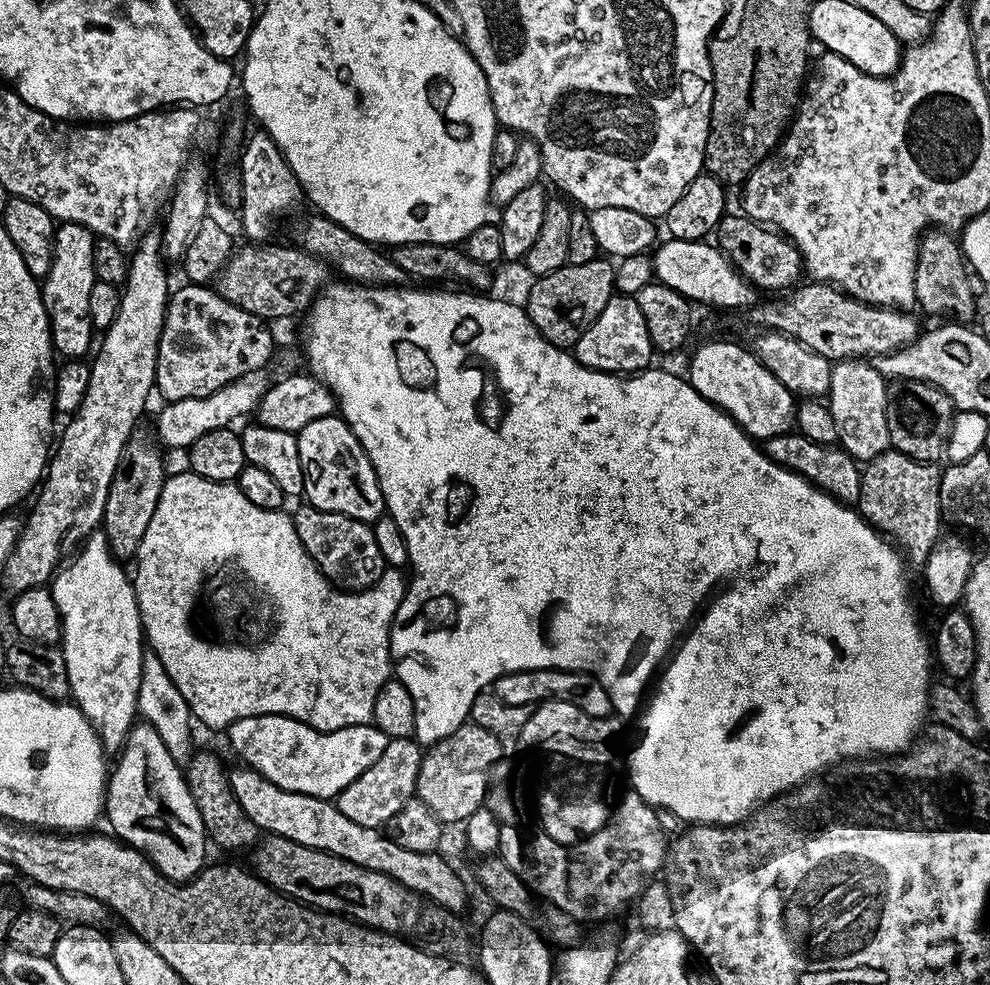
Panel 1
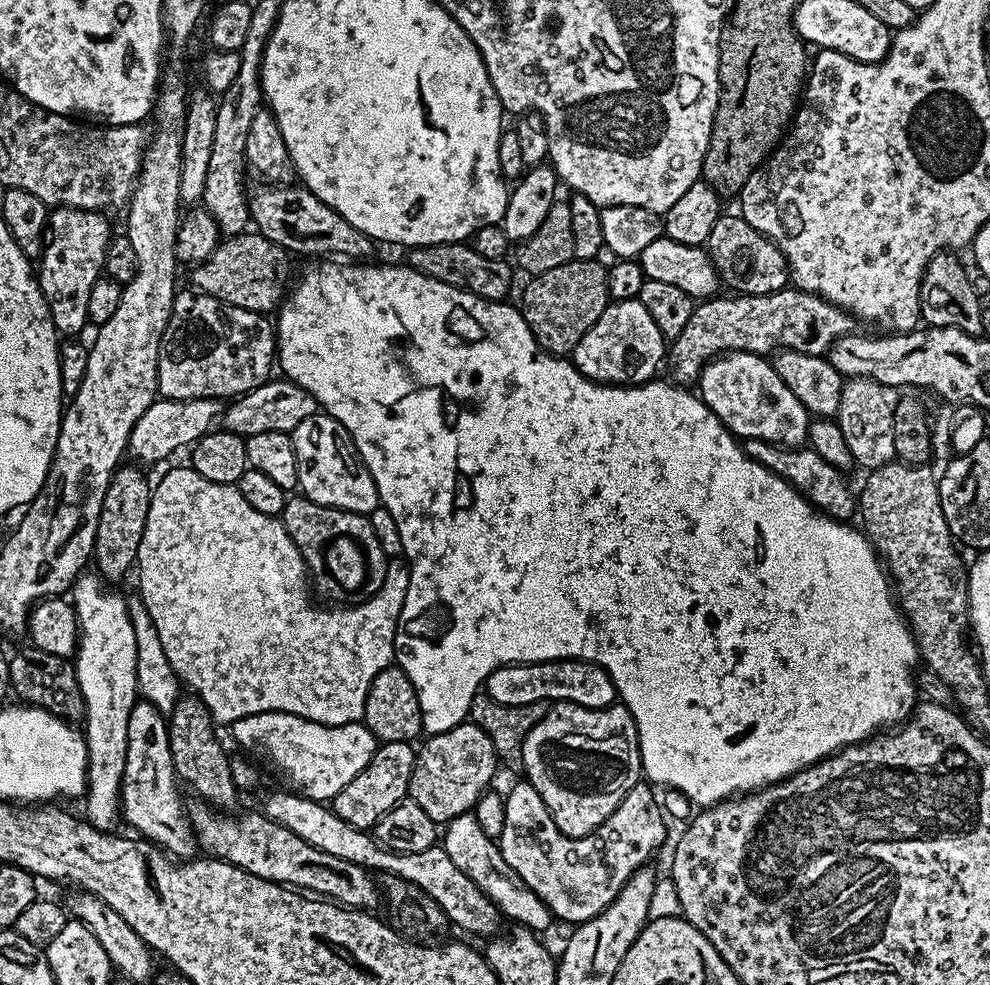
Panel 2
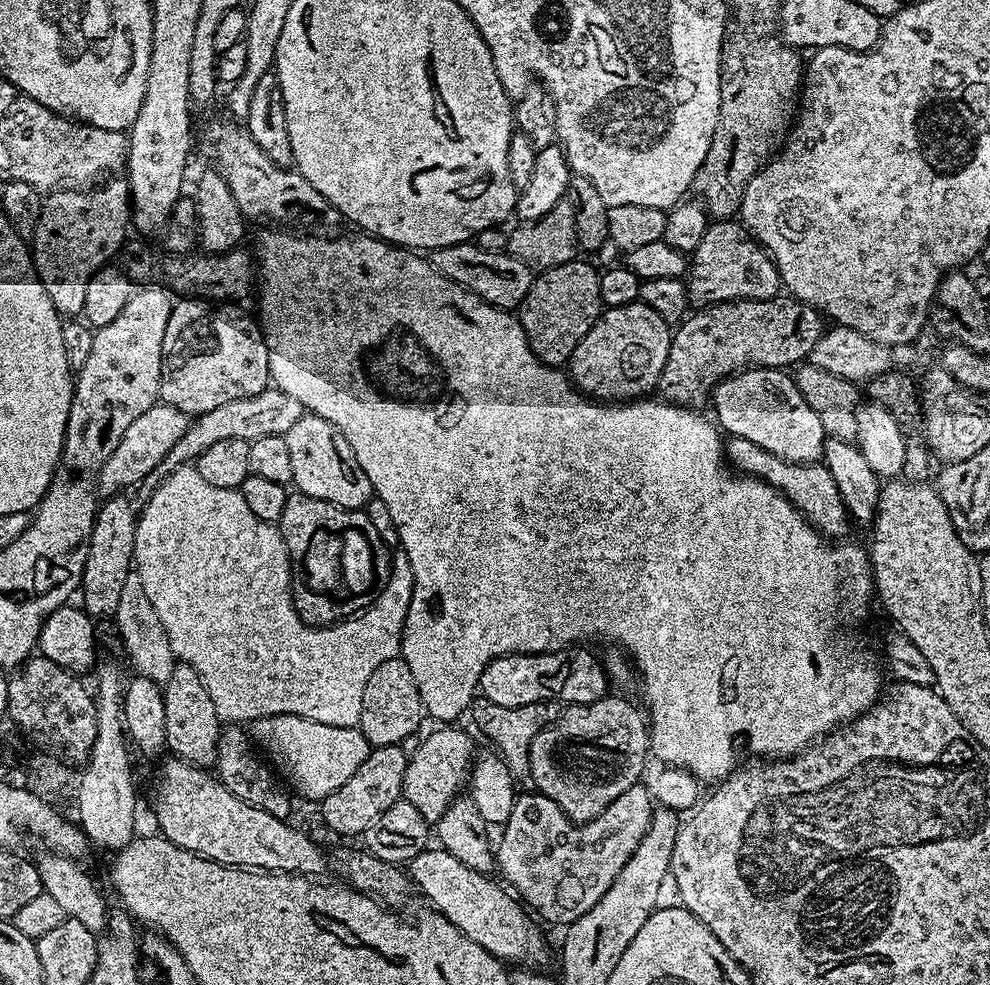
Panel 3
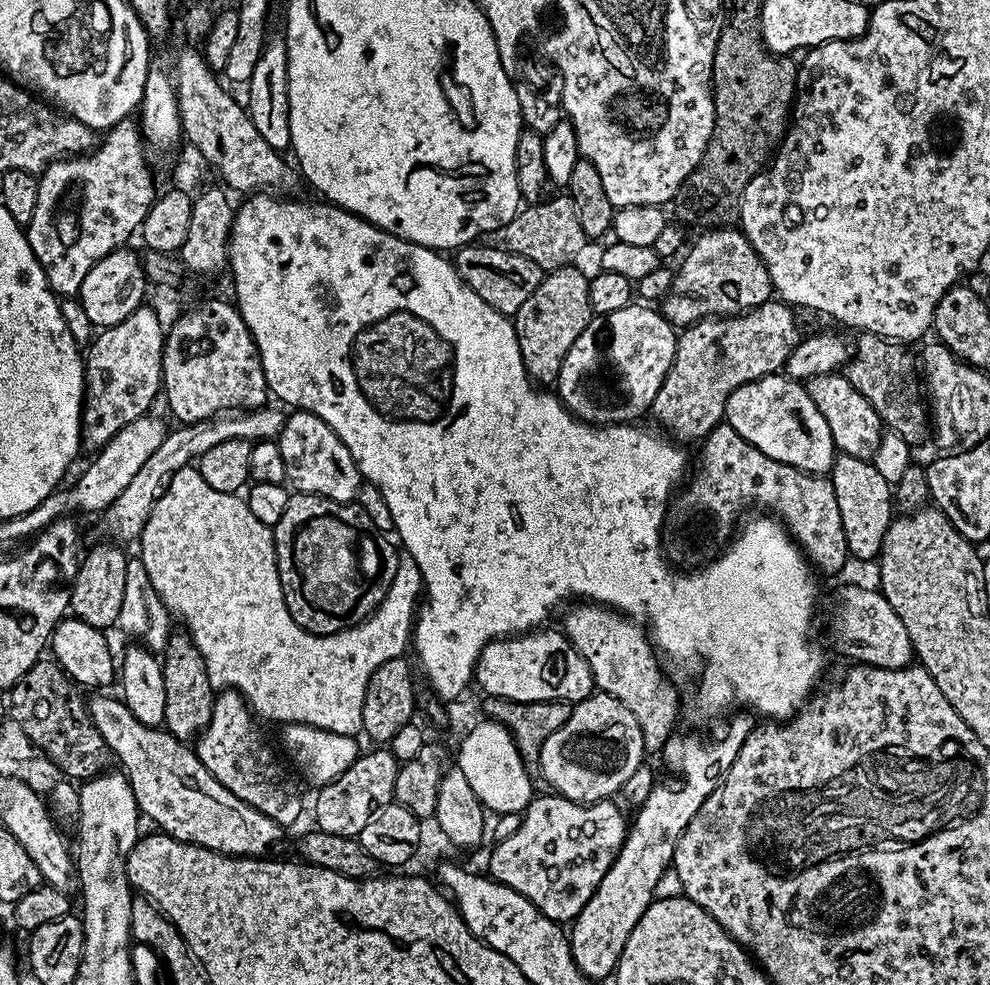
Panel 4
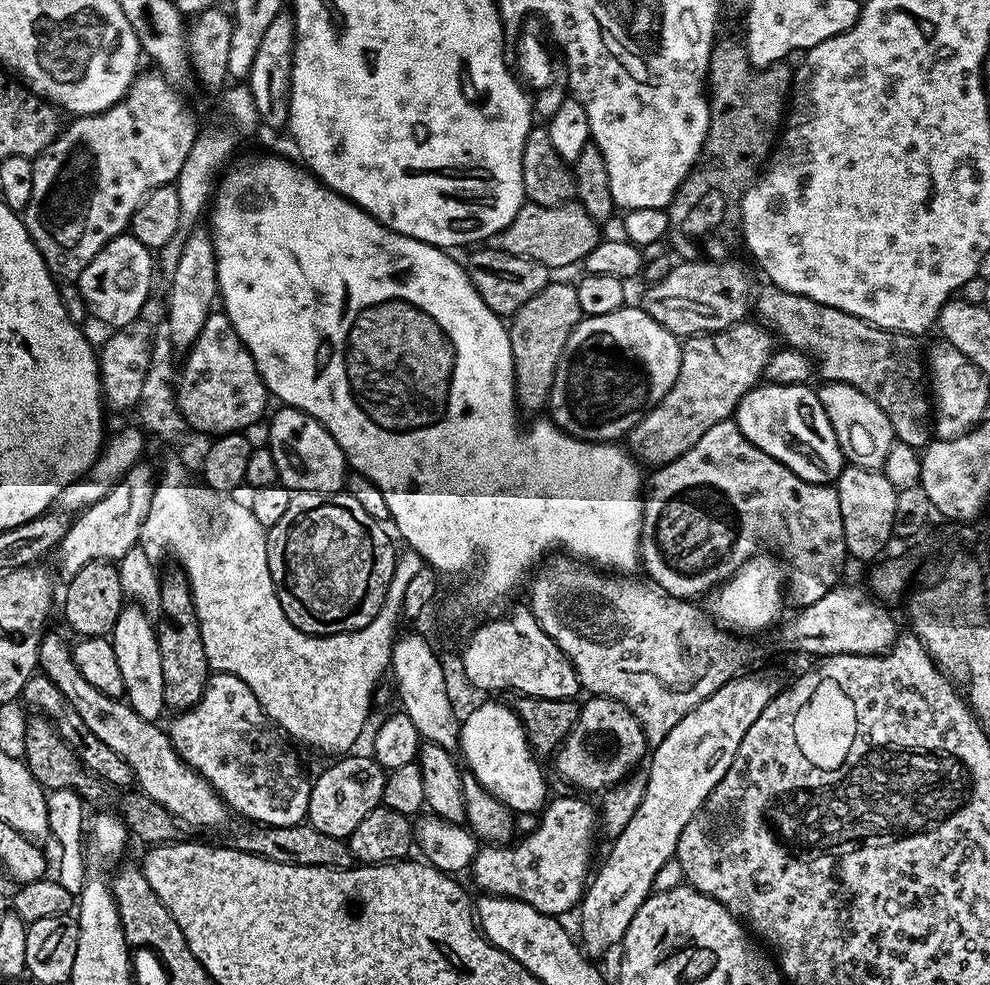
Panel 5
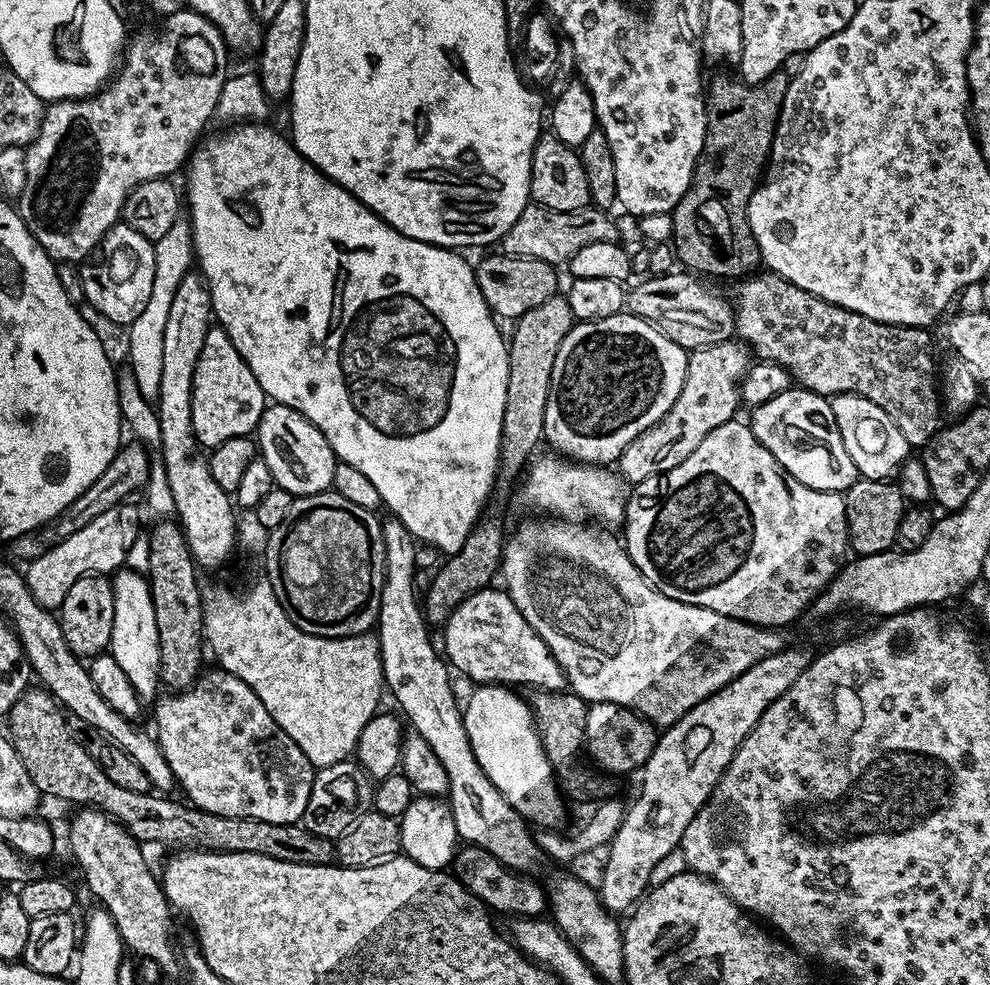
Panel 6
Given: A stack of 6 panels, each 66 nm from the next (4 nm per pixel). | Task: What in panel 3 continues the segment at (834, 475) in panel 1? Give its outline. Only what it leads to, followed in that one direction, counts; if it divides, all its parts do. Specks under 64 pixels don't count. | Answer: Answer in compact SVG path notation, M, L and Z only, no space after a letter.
M741 436L731 437L727 441L726 460L737 473L755 476L777 488L799 512L804 513L805 520L817 532L828 538L847 537L844 535L848 532L850 517L844 509L842 494L838 494L838 485L834 483L834 478L830 478L830 470L823 463L793 464L791 460L770 454L762 446Z

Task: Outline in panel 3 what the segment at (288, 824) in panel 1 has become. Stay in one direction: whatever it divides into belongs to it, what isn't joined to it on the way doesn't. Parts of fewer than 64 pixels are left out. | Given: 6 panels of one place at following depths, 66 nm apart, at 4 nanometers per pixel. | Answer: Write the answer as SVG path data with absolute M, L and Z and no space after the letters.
M429 846L413 860L407 861L406 871L416 884L419 895L424 895L435 911L442 913L454 926L458 926L458 930L462 930L462 934L466 934L466 938L470 938L470 942L478 942L478 946L486 949L491 956L497 956L502 962L514 960L520 964L518 966L544 966L547 962L548 940L543 930L535 924L537 921L533 913L503 883L495 884L491 875L470 870L470 866L458 862L454 854L439 846Z

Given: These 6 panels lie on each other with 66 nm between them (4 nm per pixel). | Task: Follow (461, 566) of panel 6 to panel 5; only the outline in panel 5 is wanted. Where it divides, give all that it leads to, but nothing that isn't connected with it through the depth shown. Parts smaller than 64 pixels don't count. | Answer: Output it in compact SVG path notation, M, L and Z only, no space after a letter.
M549 282L522 310L510 317L507 325L510 350L514 358L516 395L521 409L547 409L548 399L554 386L554 374L558 362L566 350L566 342L573 330L580 325L582 313L578 304L578 290L575 283L556 284Z

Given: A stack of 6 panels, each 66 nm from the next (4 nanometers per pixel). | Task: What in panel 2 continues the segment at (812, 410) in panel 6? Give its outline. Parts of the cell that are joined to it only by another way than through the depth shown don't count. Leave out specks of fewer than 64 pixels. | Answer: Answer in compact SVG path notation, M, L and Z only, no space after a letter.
M729 352L711 361L700 372L698 395L704 401L704 405L737 438L767 440L770 444L781 446L800 446L807 441L810 414L804 409L802 402L798 402L798 398L794 398L790 386L786 386L786 382L782 382L782 378L778 378L775 367L765 357L758 356L755 352Z

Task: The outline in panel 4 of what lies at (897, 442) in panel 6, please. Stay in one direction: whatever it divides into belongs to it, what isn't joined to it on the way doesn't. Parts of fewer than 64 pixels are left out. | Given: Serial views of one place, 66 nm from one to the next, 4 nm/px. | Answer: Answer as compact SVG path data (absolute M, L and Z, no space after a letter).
M840 372L818 374L806 381L806 387L814 406L822 410L822 418L826 418L826 426L830 426L837 449L846 456L872 460L880 445L882 421L874 406L870 406L870 402L866 402L866 398L862 398L854 386L850 386L847 375Z

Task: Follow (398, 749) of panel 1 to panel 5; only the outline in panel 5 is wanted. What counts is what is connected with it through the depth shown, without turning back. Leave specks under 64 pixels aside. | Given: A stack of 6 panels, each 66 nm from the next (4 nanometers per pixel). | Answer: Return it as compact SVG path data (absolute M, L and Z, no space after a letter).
M344 754L336 760L320 777L312 780L310 802L306 822L322 834L330 834L339 840L345 839L370 814L370 810L381 807L384 798L384 778L386 769L371 755L356 756Z

